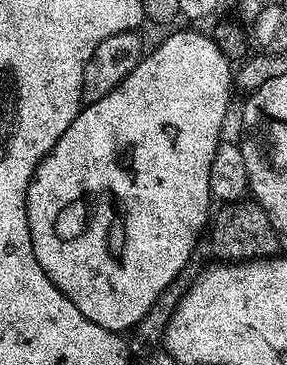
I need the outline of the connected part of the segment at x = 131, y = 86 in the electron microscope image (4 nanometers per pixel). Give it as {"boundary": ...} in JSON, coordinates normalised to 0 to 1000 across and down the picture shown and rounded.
{"boundary":[[[620,82],[596,104],[571,107],[526,148],[519,140],[495,156],[488,175],[474,175],[453,205],[404,241],[390,241],[376,263],[296,282],[265,329],[237,340],[237,362],[223,362],[223,373],[209,373],[209,384],[195,384],[188,403],[146,430],[146,447],[111,482],[91,540],[111,679],[167,767],[181,767],[181,778],[195,778],[195,789],[209,789],[209,800],[223,800],[223,811],[237,811],[237,822],[251,822],[251,833],[265,833],[265,844],[279,844],[279,855],[293,855],[293,866],[321,877],[321,888],[348,888],[348,899],[401,910],[463,907],[530,844],[544,811],[655,723],[672,674],[711,641],[739,597],[732,474],[746,419],[760,392],[780,378],[774,342],[787,334],[787,299],[801,290],[801,247],[808,249],[808,170],[780,153],[780,142],[767,142],[767,132],[753,132],[742,101],[728,90],[700,93],[690,82]]]}

